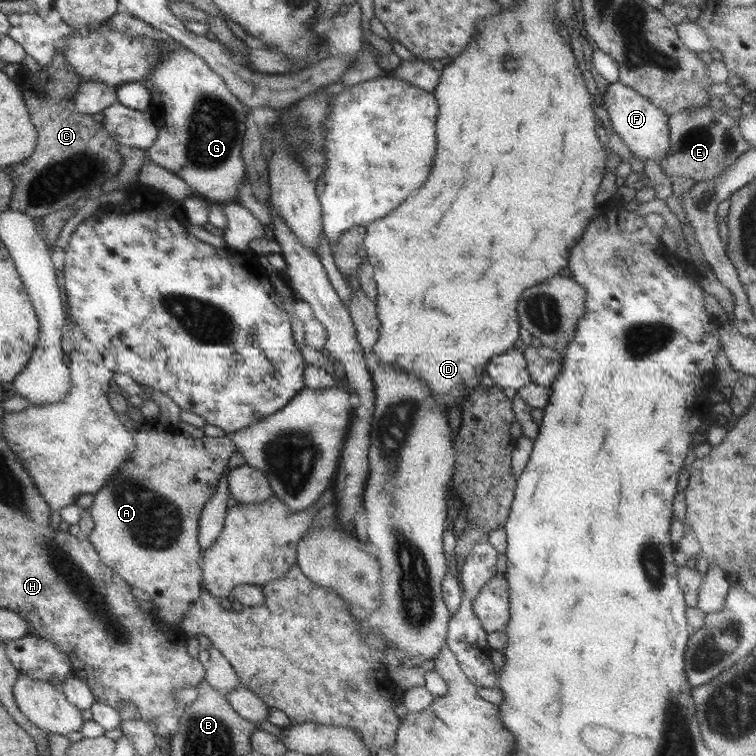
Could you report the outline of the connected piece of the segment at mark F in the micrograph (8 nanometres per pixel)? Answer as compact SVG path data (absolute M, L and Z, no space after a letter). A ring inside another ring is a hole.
M620 81L607 86L603 101L605 102L603 113L611 122L616 134L629 146L628 152L632 152L638 159L650 158L659 164L667 155L670 146L669 116Z

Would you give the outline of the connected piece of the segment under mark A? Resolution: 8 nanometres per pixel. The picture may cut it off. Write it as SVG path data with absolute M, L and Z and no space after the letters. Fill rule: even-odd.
M124 412L118 416L126 430L136 442L136 451L130 453L129 461L108 480L102 490L93 495L94 501L88 508L94 521L89 542L99 553L101 561L111 568L122 580L140 588L150 596L156 606L156 614L164 625L178 626L191 609L191 604L201 595L200 543L198 543L199 518L206 502L214 496L218 483L226 478L228 460L237 447L230 436L223 438L184 438L177 429L161 427L156 420L142 418L140 422L130 420Z

